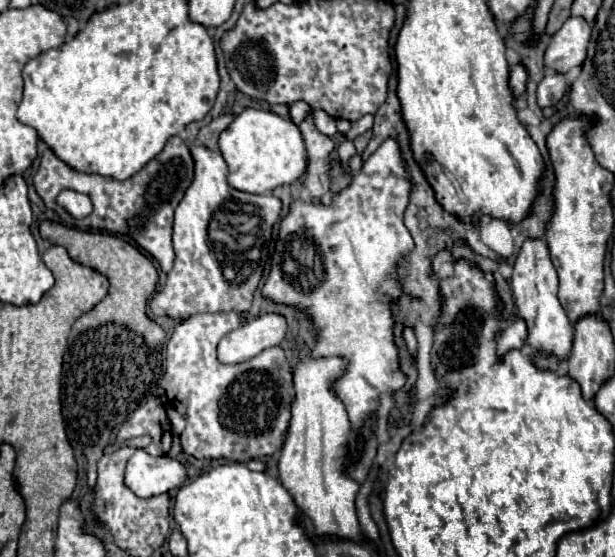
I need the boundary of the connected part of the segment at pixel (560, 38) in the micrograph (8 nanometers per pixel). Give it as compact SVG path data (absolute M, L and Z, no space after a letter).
M571 16L551 38L545 52L545 66L559 74L567 74L571 68L581 66L587 56L589 38L591 26L583 18Z

